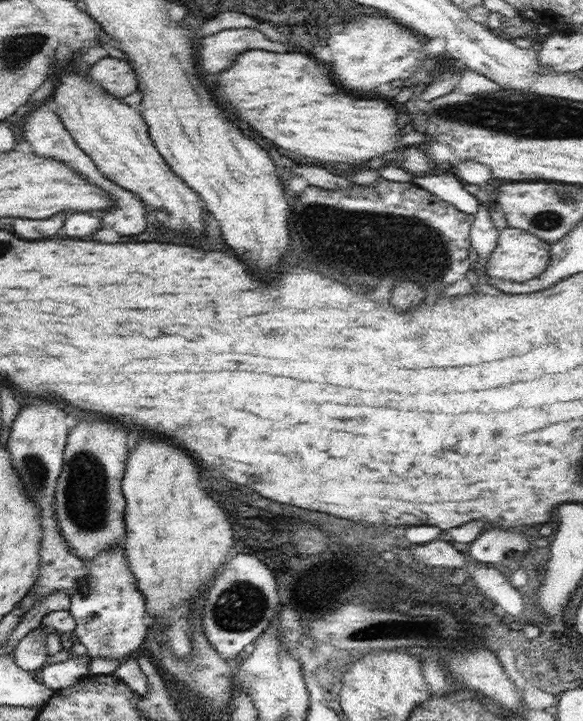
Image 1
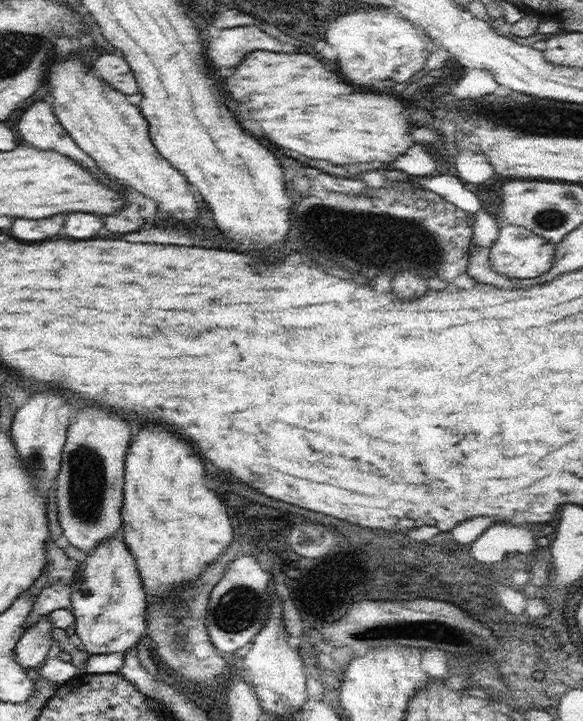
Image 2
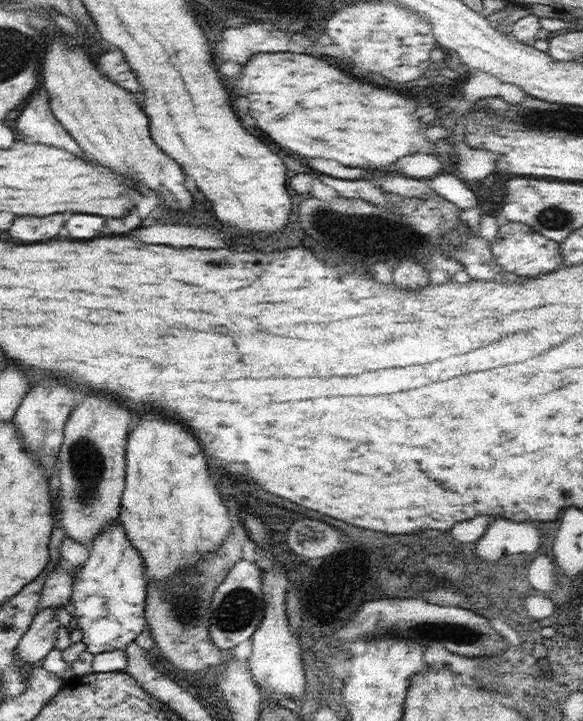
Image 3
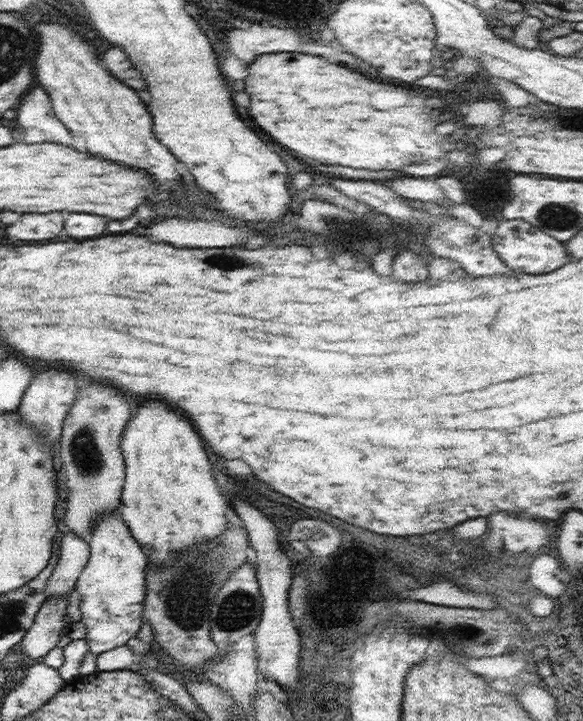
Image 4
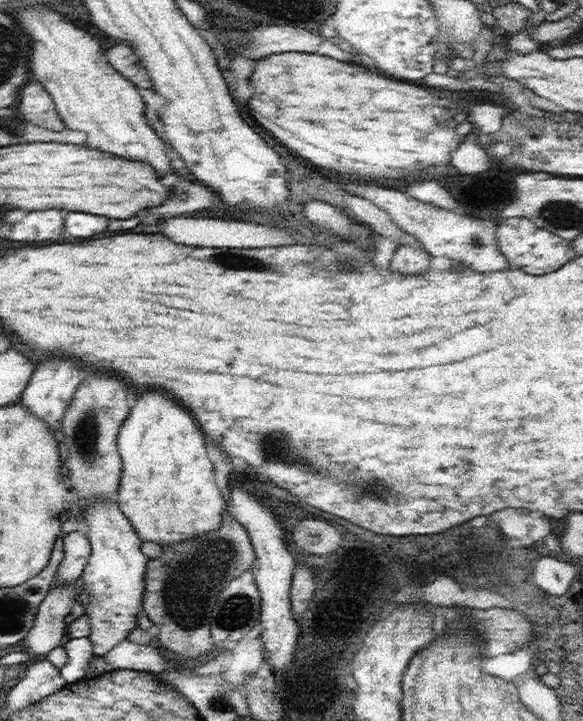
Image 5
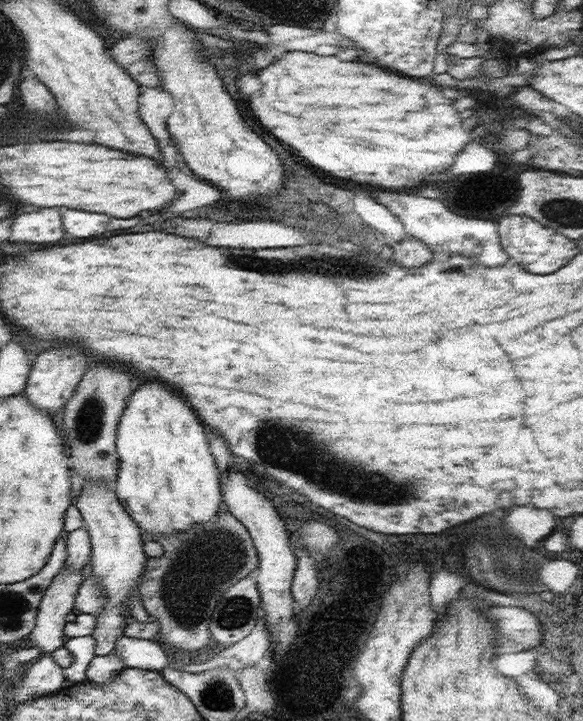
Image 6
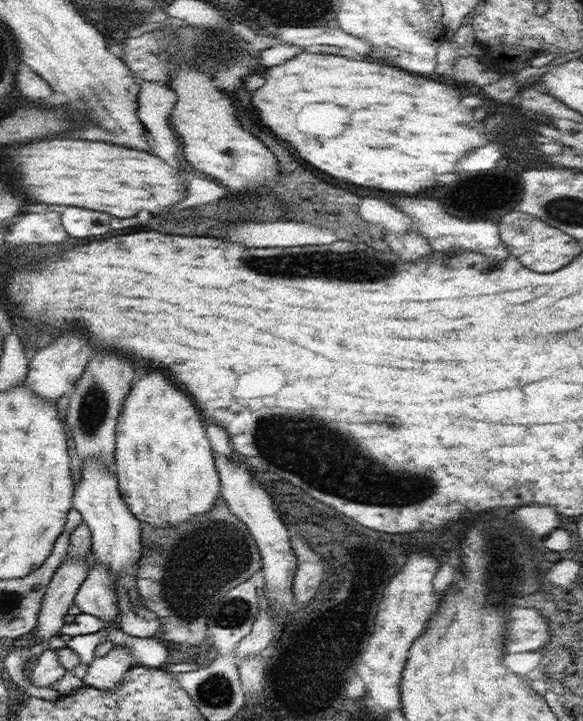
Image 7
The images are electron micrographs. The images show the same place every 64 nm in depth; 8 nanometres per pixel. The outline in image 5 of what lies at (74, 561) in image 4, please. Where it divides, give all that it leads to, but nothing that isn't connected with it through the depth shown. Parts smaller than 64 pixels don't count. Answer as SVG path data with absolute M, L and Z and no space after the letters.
M84 528L66 534L63 547L64 559L58 566L56 581L52 582L51 587L58 584L73 584L83 574L91 556L91 544Z

